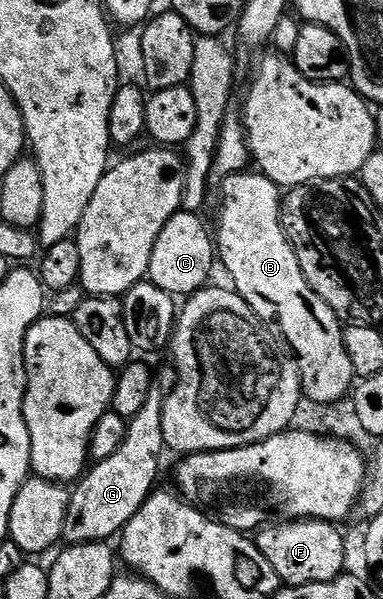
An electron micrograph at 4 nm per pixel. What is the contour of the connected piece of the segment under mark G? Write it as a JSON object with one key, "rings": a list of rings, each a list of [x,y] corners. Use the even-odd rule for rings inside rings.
{"rings":[[[167,363],[160,373],[158,370],[152,376],[149,399],[145,399],[145,407],[141,407],[141,411],[137,411],[137,415],[128,420],[125,443],[121,443],[121,448],[109,459],[94,462],[70,490],[71,502],[65,515],[67,545],[110,542],[110,537],[118,538],[129,519],[133,519],[133,515],[141,511],[141,507],[156,488],[159,464],[162,463],[163,453],[167,449],[163,412],[167,395],[174,385],[175,366]]]}

